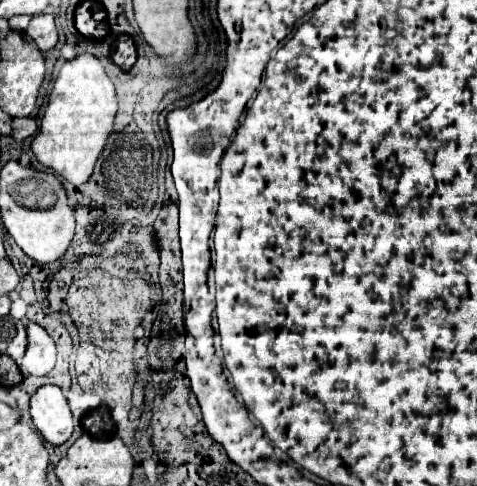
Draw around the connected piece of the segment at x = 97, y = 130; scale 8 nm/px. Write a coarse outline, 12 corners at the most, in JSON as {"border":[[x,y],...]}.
{"border":[[96,56],[54,82],[32,152],[68,182],[90,180],[118,102]]}

